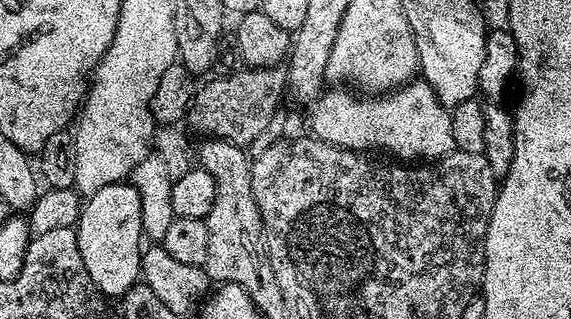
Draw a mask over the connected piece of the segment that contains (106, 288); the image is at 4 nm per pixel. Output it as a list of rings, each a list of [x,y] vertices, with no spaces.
[[[129,182],[104,185],[104,189],[89,196],[81,204],[76,230],[84,269],[88,269],[88,277],[92,277],[103,295],[121,297],[139,282],[144,250],[141,201]]]

